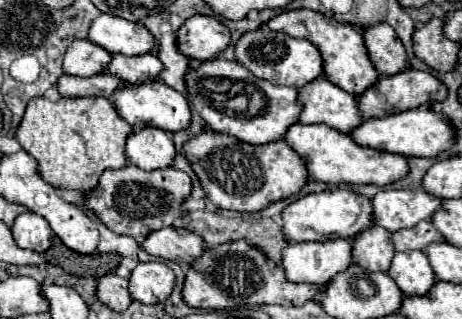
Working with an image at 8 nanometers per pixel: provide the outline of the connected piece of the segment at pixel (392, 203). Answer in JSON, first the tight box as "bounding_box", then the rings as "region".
{"bounding_box":[372,191,442,231],"region":[[[382,191],[372,199],[376,225],[388,231],[410,229],[420,221],[430,221],[442,207],[442,199],[426,191]]]}

